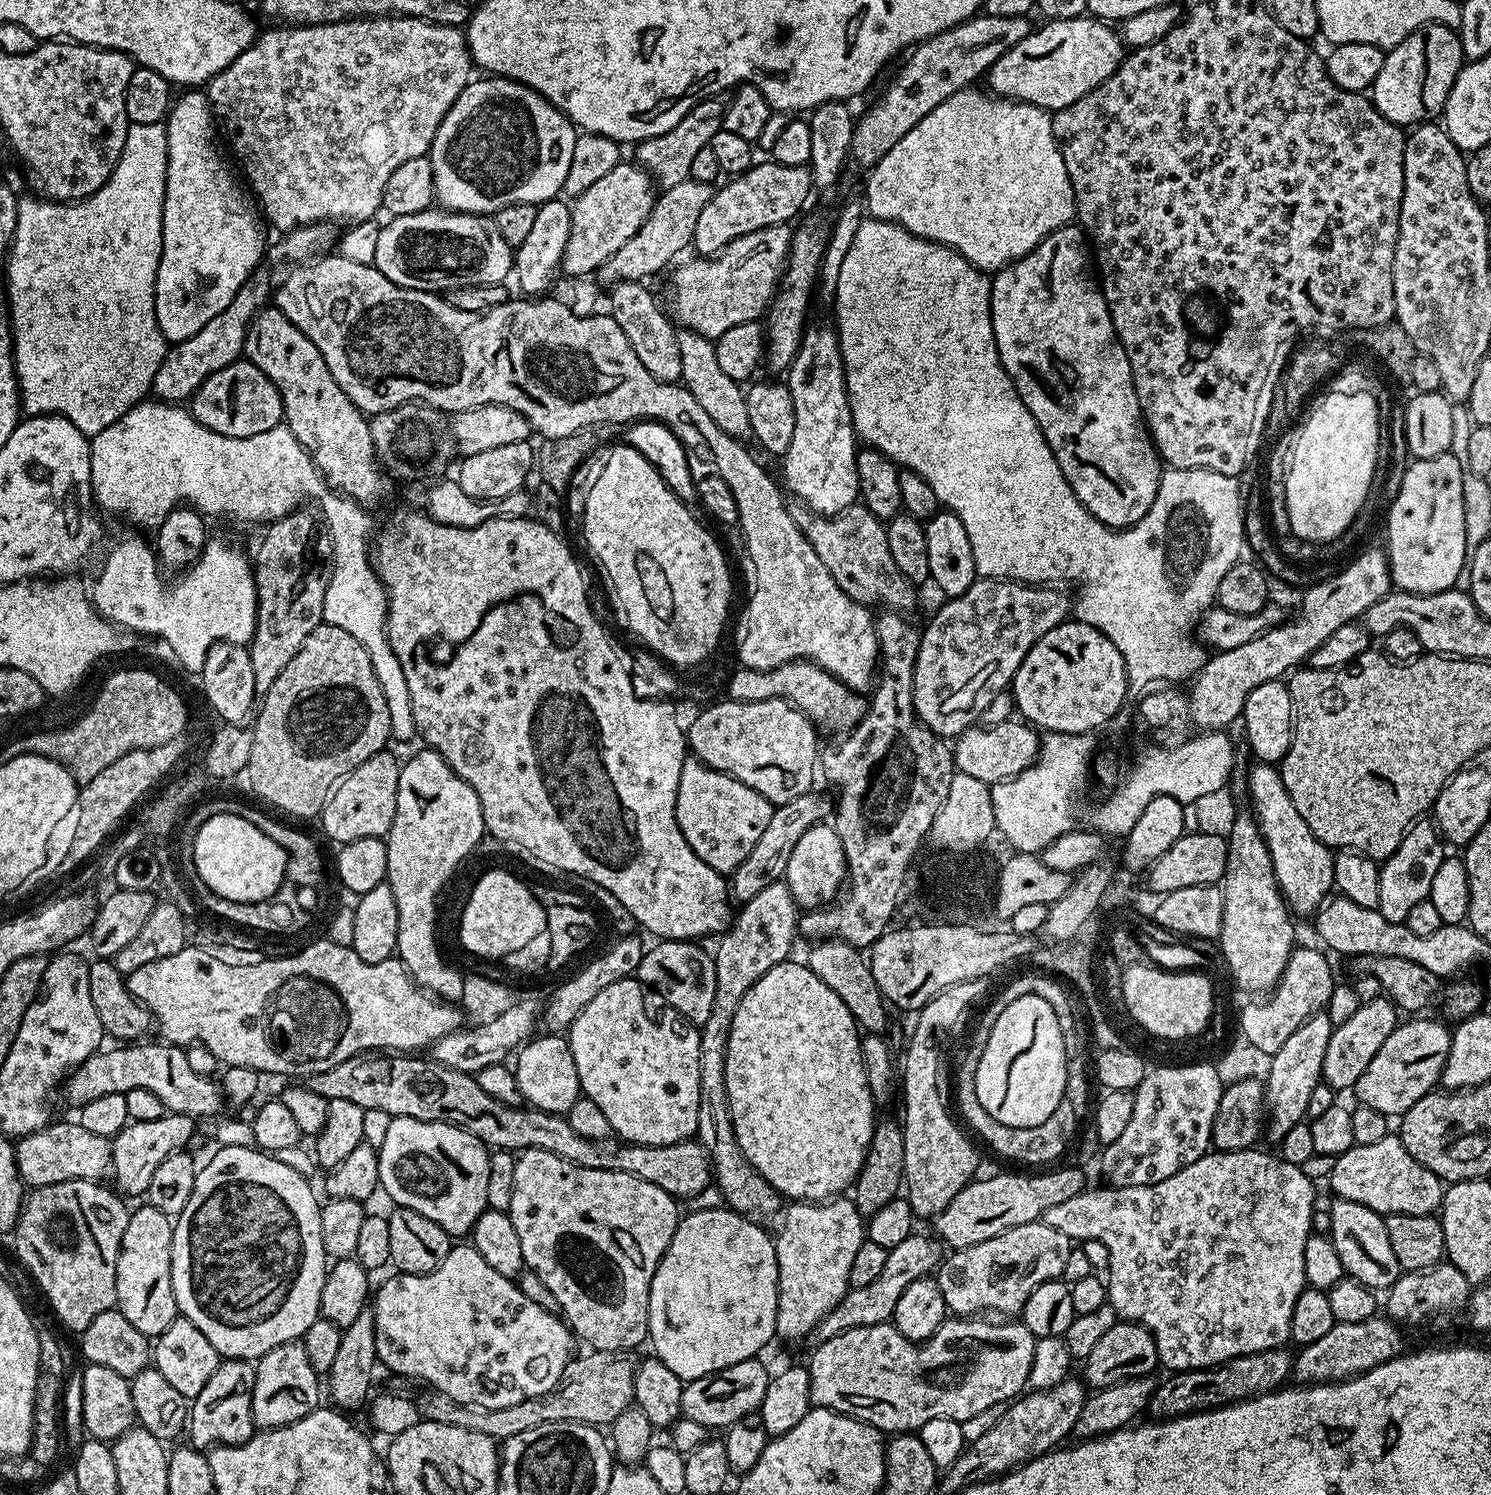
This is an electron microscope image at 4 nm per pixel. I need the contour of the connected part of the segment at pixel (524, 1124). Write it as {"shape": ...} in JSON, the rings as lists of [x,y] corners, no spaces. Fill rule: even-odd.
{"shape":[[[361,1054],[346,1058],[346,1062],[338,1062],[338,1066],[330,1066],[330,1070],[322,1070],[318,1074],[307,1077],[306,1086],[314,1094],[322,1094],[322,1098],[337,1100],[346,1098],[346,1102],[358,1102],[365,1110],[377,1108],[385,1112],[385,1117],[409,1116],[426,1122],[440,1122],[453,1124],[478,1138],[489,1149],[507,1148],[509,1150],[523,1150],[537,1148],[546,1150],[550,1154],[558,1154],[558,1158],[569,1160],[583,1168],[594,1170],[610,1170],[611,1172],[625,1172],[634,1174],[646,1182],[654,1182],[666,1194],[677,1198],[687,1198],[706,1190],[712,1183],[712,1163],[708,1152],[700,1145],[700,1141],[693,1138],[674,1142],[670,1146],[646,1146],[645,1144],[629,1144],[627,1142],[605,1142],[582,1138],[573,1130],[567,1115],[559,1112],[543,1112],[540,1108],[531,1106],[509,1106],[498,1102],[498,1098],[490,1098],[482,1086],[478,1086],[475,1075],[467,1072],[452,1070],[450,1066],[442,1066],[437,1060],[425,1058],[419,1060],[416,1054]]]}

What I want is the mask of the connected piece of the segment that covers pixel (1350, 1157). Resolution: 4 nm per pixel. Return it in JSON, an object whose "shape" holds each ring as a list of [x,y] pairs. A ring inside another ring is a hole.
{"shape":[[[1389,1134],[1374,1145],[1355,1145],[1337,1156],[1330,1183],[1339,1199],[1365,1204],[1385,1218],[1394,1214],[1426,1216],[1435,1213],[1445,1190],[1440,1177],[1419,1164],[1396,1134]]]}

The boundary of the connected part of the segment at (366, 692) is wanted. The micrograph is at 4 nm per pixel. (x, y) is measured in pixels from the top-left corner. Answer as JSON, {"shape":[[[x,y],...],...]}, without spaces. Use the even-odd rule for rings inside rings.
{"shape":[[[326,623],[319,624],[302,642],[302,646],[294,654],[294,658],[287,663],[286,668],[275,679],[269,692],[259,701],[258,711],[254,716],[255,720],[256,725],[252,724],[250,728],[253,745],[250,746],[246,777],[248,776],[249,782],[252,783],[253,790],[265,800],[265,802],[263,801],[265,805],[273,804],[274,807],[281,808],[282,811],[289,812],[292,816],[319,817],[321,810],[324,808],[324,803],[332,795],[333,788],[344,777],[350,775],[355,768],[362,766],[362,762],[366,762],[366,758],[385,751],[389,747],[392,734],[390,730],[390,709],[386,707],[386,694],[382,694],[382,686],[378,686],[378,678],[374,674],[374,666],[370,666],[370,654],[366,654],[366,650],[362,646],[362,642],[358,642],[358,638],[346,634],[346,630],[338,630],[338,626],[330,626]]]}

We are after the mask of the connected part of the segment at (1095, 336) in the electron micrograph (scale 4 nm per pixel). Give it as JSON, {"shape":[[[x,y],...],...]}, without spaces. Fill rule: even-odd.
{"shape":[[[1075,223],[1063,224],[1058,230],[1054,230],[1030,254],[1026,254],[1020,260],[1012,264],[1005,264],[999,272],[991,277],[992,282],[992,329],[996,339],[996,349],[1000,355],[1002,366],[1006,374],[1014,382],[1026,410],[1034,414],[1034,422],[1042,430],[1066,482],[1074,490],[1078,502],[1098,518],[1107,528],[1128,528],[1136,524],[1150,510],[1154,498],[1158,494],[1158,486],[1162,475],[1162,461],[1160,453],[1156,451],[1156,445],[1152,443],[1152,435],[1148,432],[1148,425],[1144,423],[1144,415],[1138,402],[1138,394],[1134,390],[1134,378],[1130,370],[1130,358],[1126,358],[1126,350],[1122,342],[1117,338],[1114,330],[1114,322],[1110,318],[1110,309],[1104,297],[1103,287],[1098,279],[1097,269],[1094,267],[1094,252],[1090,247],[1088,233]]]}

